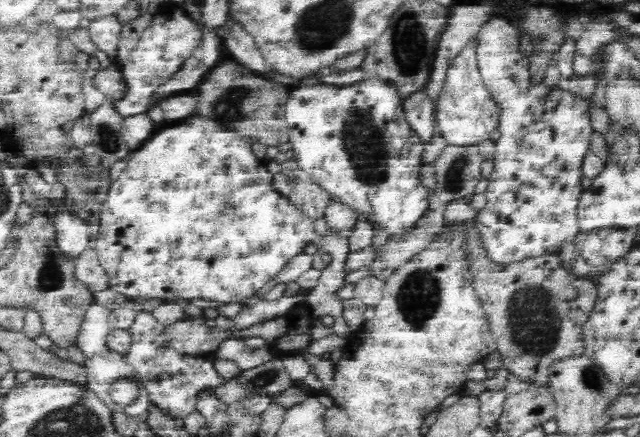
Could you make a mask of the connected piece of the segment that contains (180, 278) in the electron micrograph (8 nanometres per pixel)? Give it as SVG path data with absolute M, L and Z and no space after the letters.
M197 115L187 118L182 125L176 125L176 127L172 124L167 124L164 129L152 135L138 150L134 151L134 155L128 159L126 169L122 171L118 180L114 181L109 188L106 201L102 205L100 211L100 231L98 237L96 237L97 247L95 251L97 252L100 264L102 264L107 273L107 278L109 279L108 288L124 294L126 297L137 302L150 298L192 300L198 297L206 300L216 300L218 303L242 304L243 301L254 297L268 281L272 281L278 275L278 272L284 269L284 266L290 259L302 254L308 244L314 243L318 245L322 253L329 254L332 261L321 272L316 287L307 292L304 303L308 305L310 314L312 314L314 319L319 319L324 315L333 317L332 327L334 335L349 338L355 332L350 330L350 326L348 326L347 321L342 315L343 299L338 295L338 290L345 284L344 277L346 277L347 273L344 272L344 267L348 255L351 253L345 236L342 236L342 234L334 235L334 237L318 237L314 235L312 219L308 219L306 215L300 213L293 206L291 197L276 193L270 185L272 185L272 173L268 173L266 167L252 155L250 143L244 141L241 135L238 137L238 133L220 129L220 125L216 125L214 121Z

